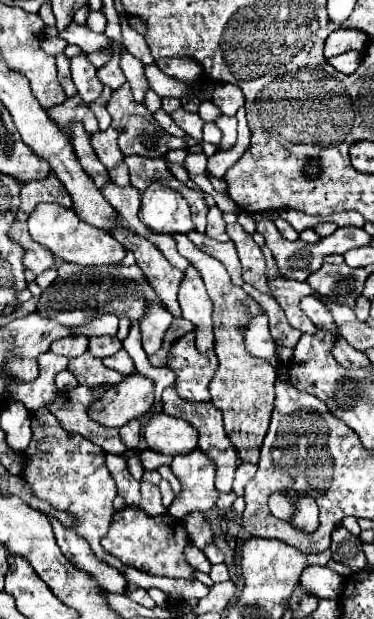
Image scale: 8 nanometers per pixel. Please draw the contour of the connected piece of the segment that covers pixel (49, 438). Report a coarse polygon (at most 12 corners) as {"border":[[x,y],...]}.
{"border":[[32,413],[24,477],[78,517],[74,529],[128,583],[202,599],[196,579],[156,577],[110,557],[100,539],[116,483],[102,447]]}

